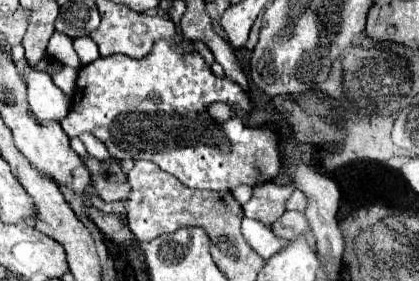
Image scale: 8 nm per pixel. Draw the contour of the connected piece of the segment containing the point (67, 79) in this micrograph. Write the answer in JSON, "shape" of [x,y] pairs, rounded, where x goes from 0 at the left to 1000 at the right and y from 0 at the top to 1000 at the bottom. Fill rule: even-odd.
{"shape":[[[153,235],[153,249],[148,249],[143,263],[129,270],[129,299],[134,299],[138,313],[158,320],[158,335],[172,342],[172,327],[177,327],[177,292],[181,292],[181,263],[186,263],[181,242],[162,242],[162,235]]]}

